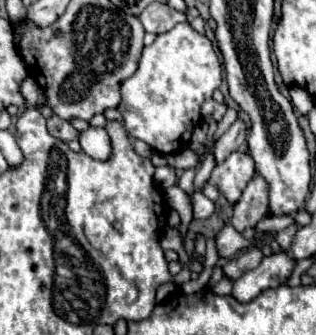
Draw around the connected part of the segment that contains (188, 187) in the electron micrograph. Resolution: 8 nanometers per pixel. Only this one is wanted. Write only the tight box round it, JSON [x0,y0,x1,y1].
[178,169,196,197]

